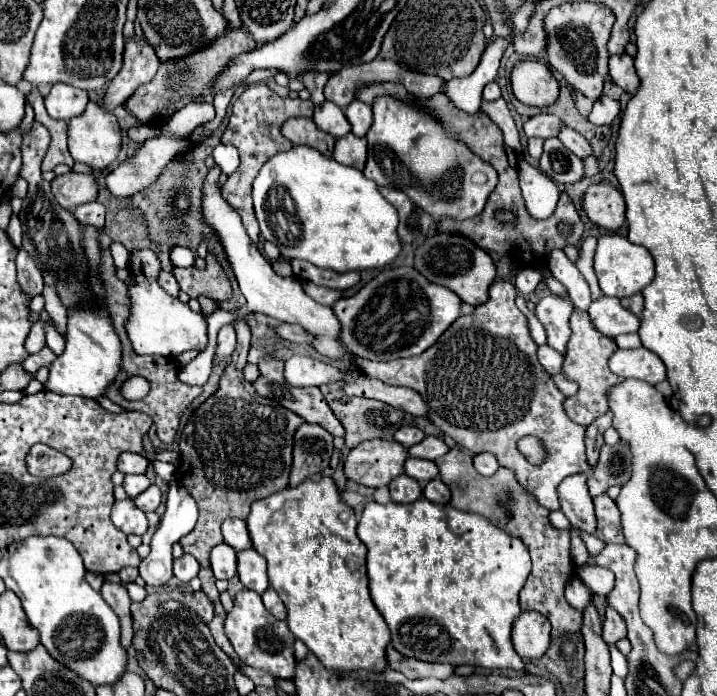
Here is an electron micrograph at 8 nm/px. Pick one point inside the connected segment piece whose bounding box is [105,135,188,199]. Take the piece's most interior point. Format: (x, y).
(136, 173)

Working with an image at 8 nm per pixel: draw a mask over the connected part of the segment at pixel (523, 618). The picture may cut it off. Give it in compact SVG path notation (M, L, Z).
M522 611L512 627L512 643L522 659L538 659L550 645L548 619L536 611Z

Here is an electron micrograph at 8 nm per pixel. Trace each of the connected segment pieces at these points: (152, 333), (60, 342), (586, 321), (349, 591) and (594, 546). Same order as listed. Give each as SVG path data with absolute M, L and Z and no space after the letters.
M142 249L132 251L130 255L130 271L136 283L128 285L132 309L130 319L126 323L128 337L132 341L132 347L138 355L180 355L184 351L204 351L208 343L206 333L206 319L202 313L194 313L186 303L182 303L178 297L168 295L156 281L160 271L160 261L154 251Z
M46 327L46 345L52 349L56 357L60 357L64 351L64 337L54 327Z
M574 309L572 313L572 335L568 341L568 353L564 357L564 375L580 385L580 391L574 397L566 399L566 413L570 415L572 421L580 425L590 425L596 417L604 415L608 411L608 389L622 383L624 379L614 375L608 367L610 355L618 349L614 339L608 339L600 335L586 311Z
M324 477L318 483L306 479L298 487L288 487L270 497L258 499L252 503L252 511L248 515L248 531L254 549L268 561L270 585L276 589L288 609L286 623L294 637L304 641L304 645L328 671L346 673L364 669L384 673L388 669L386 647L390 643L390 631L370 599L366 547L356 535L356 515L352 507L342 501L334 481L330 477Z
M578 531L578 533L580 533L580 539L584 541L584 545L586 545L586 549L588 549L588 553L590 553L592 557L604 549L604 543L600 543L600 541L596 539L596 535L588 535L588 533L582 533L582 531Z

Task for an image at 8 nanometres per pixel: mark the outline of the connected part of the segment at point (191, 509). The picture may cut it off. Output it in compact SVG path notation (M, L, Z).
M170 481L168 485L170 485L170 489L166 493L166 513L162 515L160 527L158 527L158 531L152 537L150 555L138 567L140 569L140 577L146 581L148 587L162 587L172 577L172 545L180 537L188 535L192 531L192 527L196 525L196 519L198 519L198 507L196 507L194 497L188 493L188 489L184 485L180 485L178 481Z

